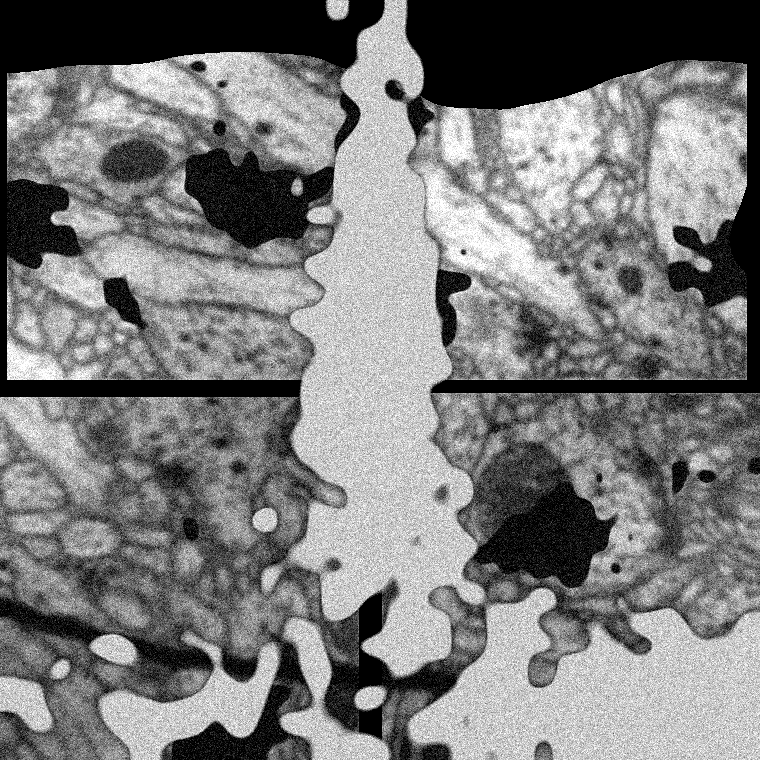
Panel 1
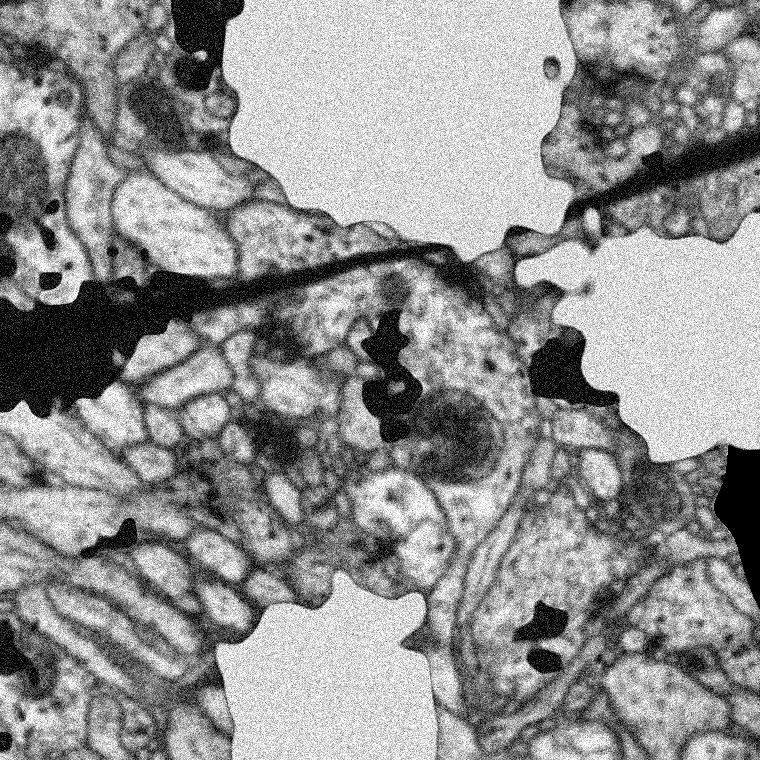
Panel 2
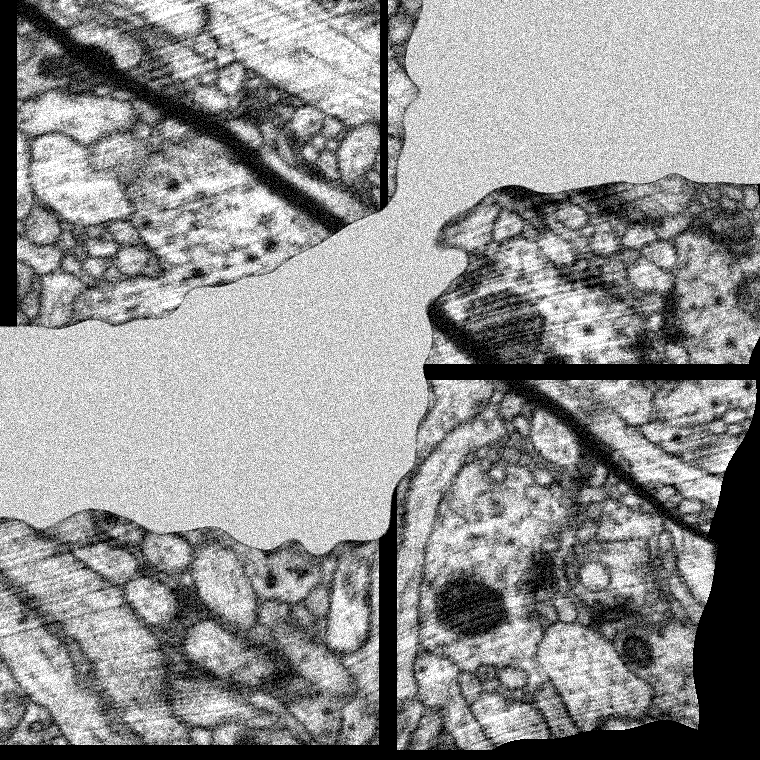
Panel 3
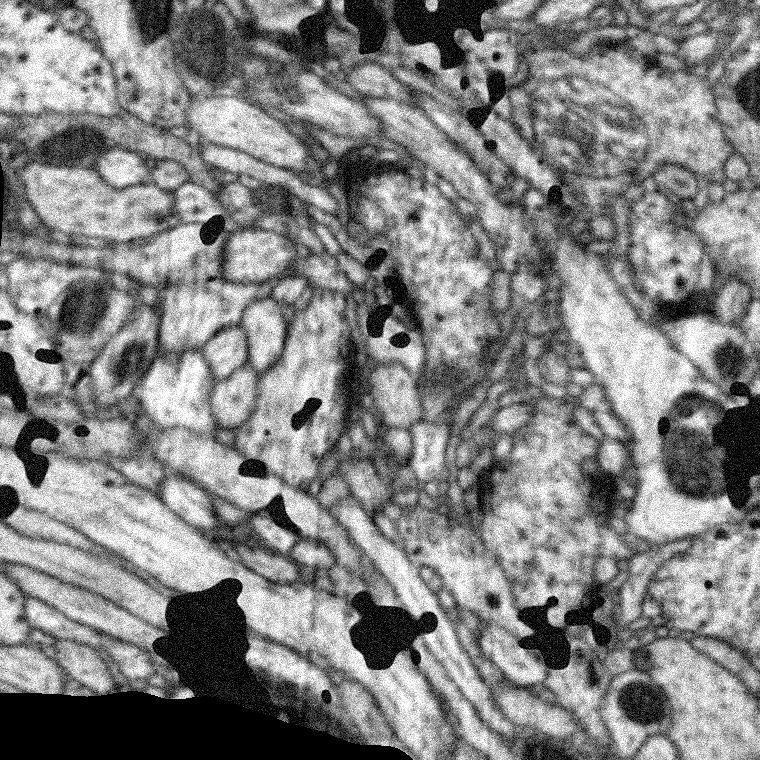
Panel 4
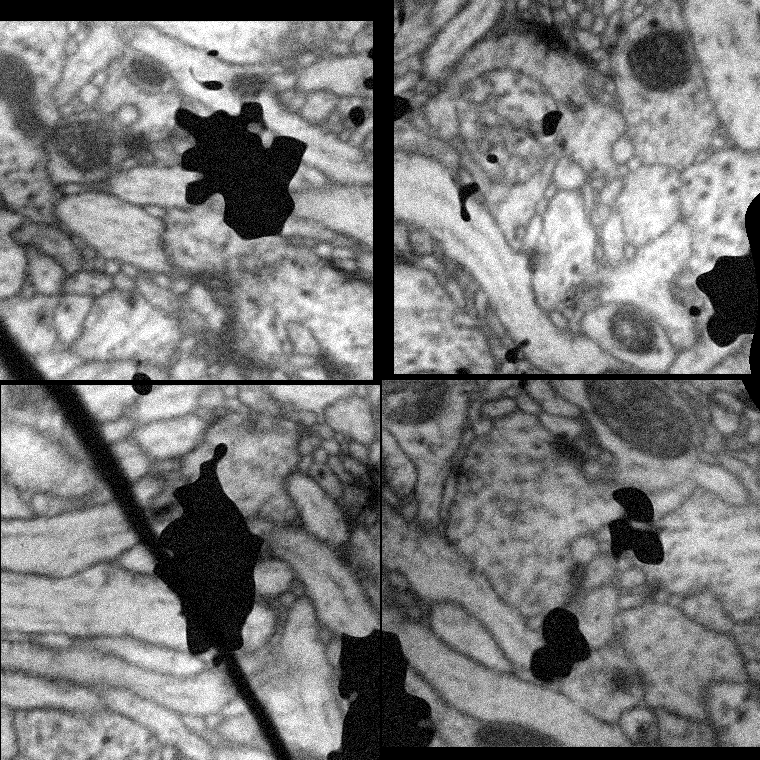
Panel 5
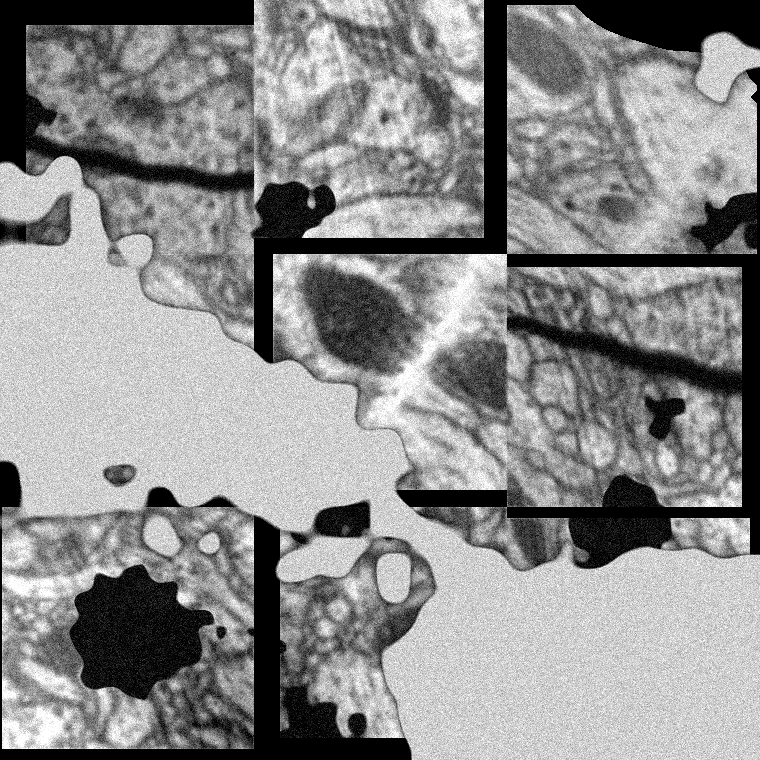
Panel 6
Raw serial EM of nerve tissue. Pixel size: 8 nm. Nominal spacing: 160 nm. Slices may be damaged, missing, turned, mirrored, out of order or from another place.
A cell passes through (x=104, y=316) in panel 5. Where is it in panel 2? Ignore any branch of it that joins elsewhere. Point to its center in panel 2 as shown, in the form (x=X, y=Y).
(x=466, y=388)

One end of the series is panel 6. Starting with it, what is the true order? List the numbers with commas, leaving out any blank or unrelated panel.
6, 1, 3, 2, 5, 4

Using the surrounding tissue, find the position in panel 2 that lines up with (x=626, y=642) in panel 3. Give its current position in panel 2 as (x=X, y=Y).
(x=688, y=653)

